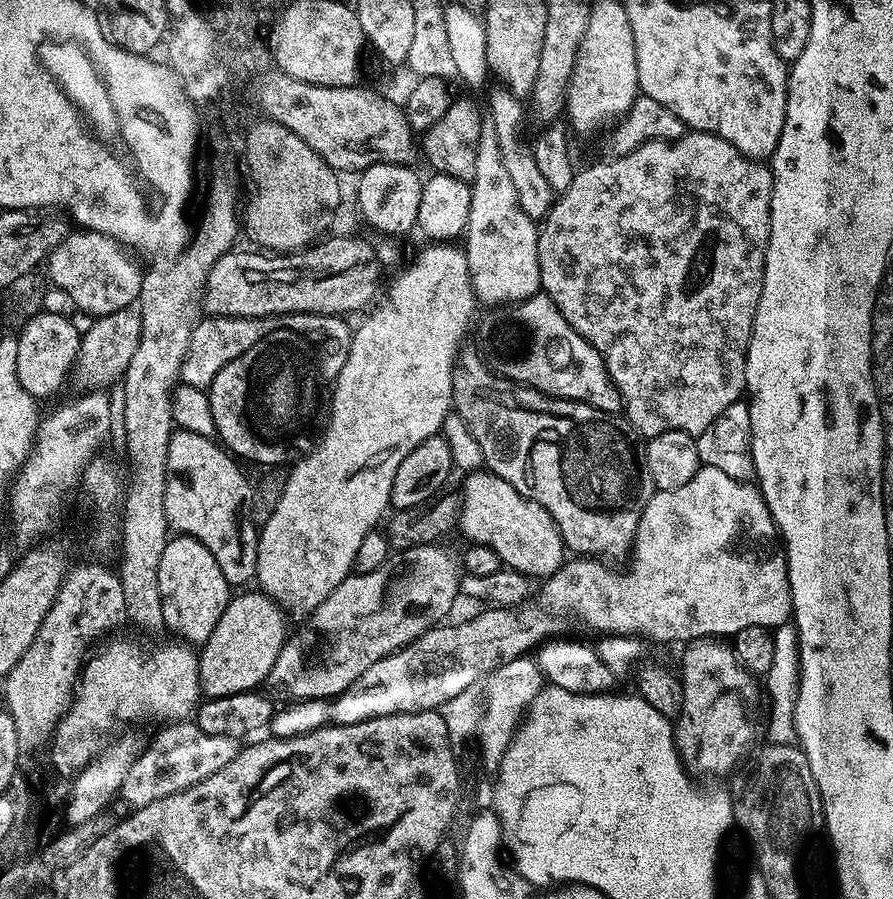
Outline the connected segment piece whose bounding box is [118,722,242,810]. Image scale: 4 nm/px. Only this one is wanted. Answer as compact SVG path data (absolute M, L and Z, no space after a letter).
M168 722L161 728L164 729L149 742L148 749L135 757L122 781L118 796L129 804L129 809L150 806L150 802L158 802L158 798L178 794L202 782L202 778L218 774L218 770L234 759L242 747L240 740L226 738L226 734L206 734L195 722Z

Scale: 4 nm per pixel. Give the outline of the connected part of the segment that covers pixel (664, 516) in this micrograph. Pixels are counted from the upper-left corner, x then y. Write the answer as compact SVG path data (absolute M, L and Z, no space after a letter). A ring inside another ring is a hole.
M703 465L697 468L696 473L688 482L682 486L678 486L678 490L666 490L665 492L656 490L653 491L650 502L646 502L646 506L642 510L642 518L638 522L638 530L636 531L636 543L633 544L630 553L630 565L632 569L629 572L614 573L607 572L605 565L600 563L594 558L572 558L569 559L554 575L547 577L543 581L544 584L544 596L553 604L556 608L569 608L578 619L584 624L589 624L597 634L607 634L609 636L631 636L633 634L639 634L641 637L646 638L649 636L652 640L661 640L662 643L668 644L671 640L684 640L683 642L695 642L697 640L703 640L705 638L731 638L738 634L738 630L746 630L746 626L758 626L759 628L766 628L769 630L775 630L780 627L781 624L789 623L792 614L792 595L790 594L790 588L788 586L788 561L784 559L782 551L781 541L778 539L778 533L776 531L776 523L772 521L772 515L770 510L766 506L763 496L760 495L759 487L755 483L742 481L736 481L734 478L730 478L729 475L722 473L720 470L715 469L714 466Z

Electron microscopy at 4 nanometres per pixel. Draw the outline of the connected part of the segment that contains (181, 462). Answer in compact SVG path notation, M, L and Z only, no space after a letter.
M183 430L173 431L168 443L168 457L166 458L166 518L168 527L173 533L181 536L192 536L210 554L214 554L214 562L222 569L222 574L228 579L229 585L244 584L251 581L256 575L256 563L258 562L258 542L260 533L258 524L252 521L252 508L248 505L248 499L253 499L254 488L248 485L235 459L213 437L194 434Z

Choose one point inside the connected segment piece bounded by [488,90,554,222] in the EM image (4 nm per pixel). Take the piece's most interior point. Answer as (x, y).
(535, 195)

